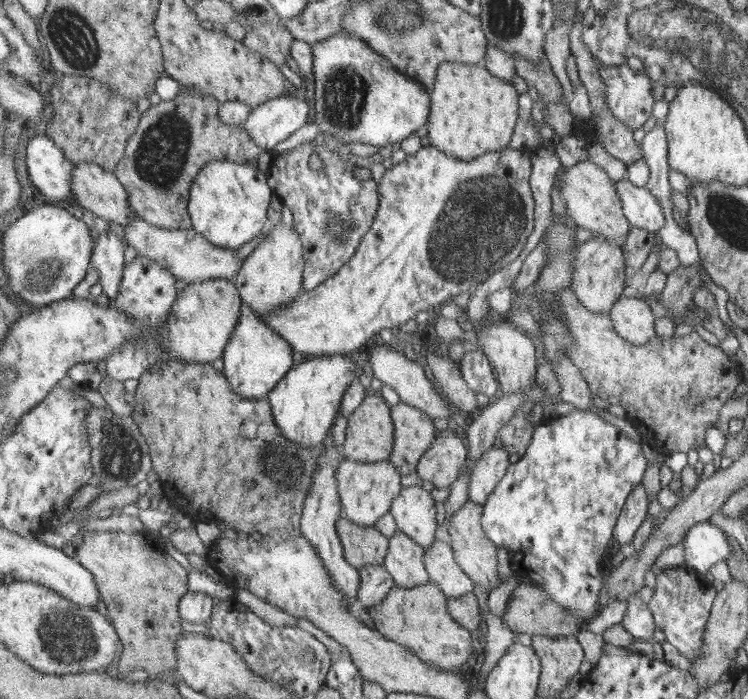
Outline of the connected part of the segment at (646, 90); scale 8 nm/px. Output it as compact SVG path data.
M647 66L642 71L631 70L629 74L621 76L621 74L609 74L609 70L605 70L603 79L607 84L607 105L613 111L615 117L621 119L627 124L631 130L640 130L647 124L647 120L653 116L653 108L655 108L655 94L653 94L654 81L647 74Z

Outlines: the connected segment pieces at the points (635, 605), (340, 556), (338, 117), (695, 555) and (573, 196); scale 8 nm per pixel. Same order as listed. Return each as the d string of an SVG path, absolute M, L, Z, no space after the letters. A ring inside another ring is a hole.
M636 595L629 596L626 605L620 624L637 640L652 640L657 629L649 606Z
M329 444L321 457L319 457L319 467L315 471L315 477L313 479L313 486L307 493L307 497L304 503L303 517L302 517L302 529L301 535L305 536L318 550L318 554L322 557L323 563L326 568L330 570L331 577L337 585L339 591L345 593L345 599L349 601L349 605L357 600L359 595L359 587L361 586L361 578L359 570L355 569L344 556L344 548L342 541L338 534L338 521L343 518L342 512L342 497L339 494L337 486L337 472L341 462L345 459L344 454L341 454L339 450Z
M339 32L312 46L315 85L315 120L318 129L348 146L362 143L387 147L407 140L428 123L431 91L415 78L403 74L356 34Z
M708 521L695 524L686 531L683 543L685 567L705 574L716 564L732 556L731 545L724 532Z
M588 161L565 167L565 174L561 178L561 194L566 202L567 214L575 224L591 230L595 237L621 246L633 226L623 211L623 201L615 184L606 169Z

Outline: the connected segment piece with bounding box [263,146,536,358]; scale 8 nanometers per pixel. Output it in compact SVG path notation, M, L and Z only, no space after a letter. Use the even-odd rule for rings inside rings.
M432 146L421 148L415 154L407 156L407 158L398 164L395 164L385 171L381 184L379 185L379 194L382 202L379 212L371 231L363 236L363 243L359 247L359 251L351 259L351 262L341 267L341 270L331 279L327 279L325 283L311 291L305 291L299 299L289 306L285 306L283 310L277 310L273 314L263 314L263 319L269 327L275 329L279 335L291 343L294 352L301 358L313 358L315 356L331 356L335 354L349 354L353 350L361 348L365 342L381 332L383 328L392 329L393 326L401 326L407 321L413 321L415 316L421 311L431 313L432 308L449 301L459 294L467 292L470 288L475 290L480 283L484 283L492 273L501 270L513 263L523 251L527 244L529 236L533 235L535 230L535 206L536 202L531 188L531 176L533 161L531 158L532 150L527 148L521 150L505 149L500 152L489 152L479 159L471 161L458 160L457 158L448 156L446 153L440 152Z

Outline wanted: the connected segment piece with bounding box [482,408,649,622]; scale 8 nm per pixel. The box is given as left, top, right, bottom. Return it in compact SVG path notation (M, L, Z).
M576 408L550 424L537 426L526 454L519 462L510 464L506 476L484 505L484 530L497 549L504 547L509 551L511 565L528 568L529 577L557 603L588 622L597 616L604 585L599 569L601 554L605 558L618 519L630 494L643 480L647 465L641 444L629 439L625 430L619 430L593 412Z

